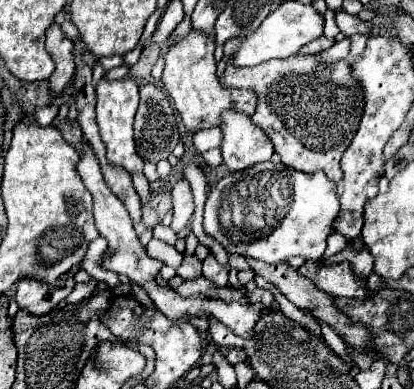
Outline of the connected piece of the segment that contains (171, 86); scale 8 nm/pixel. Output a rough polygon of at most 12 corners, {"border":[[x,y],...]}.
{"border":[[191,30],[165,52],[163,86],[189,132],[251,116],[255,92],[223,88],[215,42]]}

